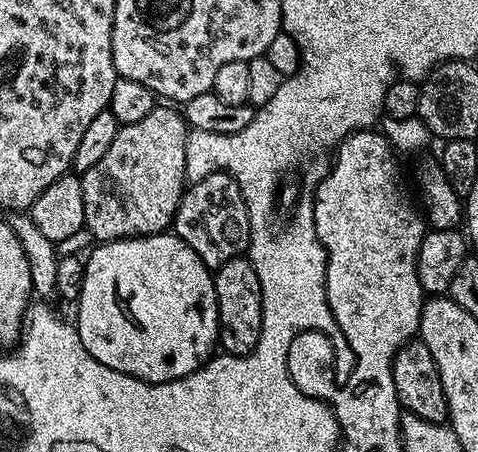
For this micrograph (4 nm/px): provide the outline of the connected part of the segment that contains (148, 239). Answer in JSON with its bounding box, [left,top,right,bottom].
[77,232,219,382]

